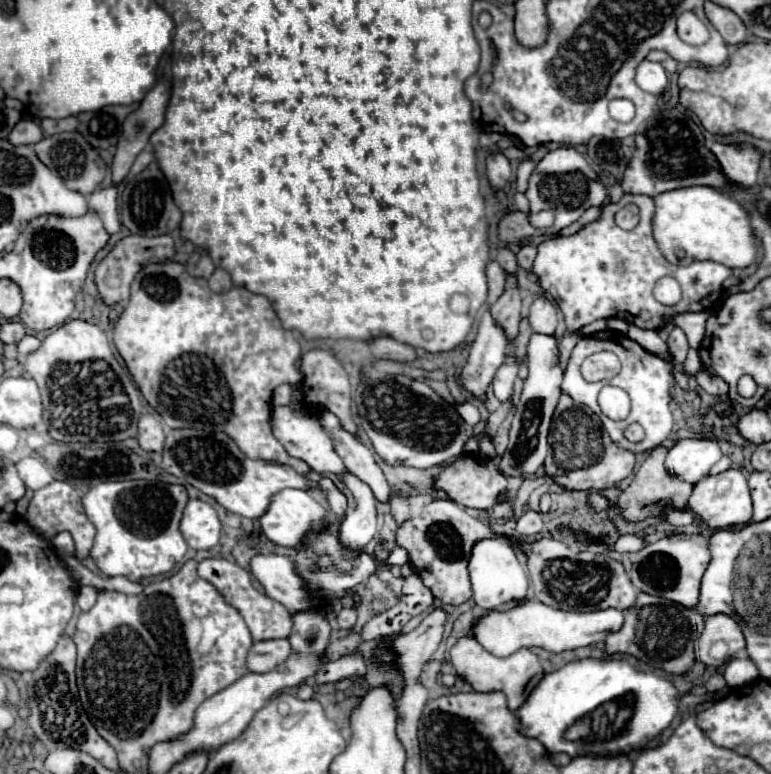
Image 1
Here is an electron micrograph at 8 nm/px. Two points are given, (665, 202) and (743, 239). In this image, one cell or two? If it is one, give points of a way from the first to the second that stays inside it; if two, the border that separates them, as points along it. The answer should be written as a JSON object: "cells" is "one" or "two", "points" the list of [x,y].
{"cells":"one","points":[[680,199],[699,223]]}

